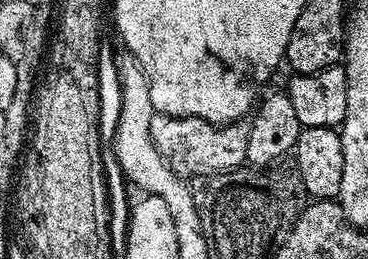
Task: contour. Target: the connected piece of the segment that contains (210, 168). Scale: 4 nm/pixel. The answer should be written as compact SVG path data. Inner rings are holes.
M156 114L151 123L151 133L157 150L166 158L172 170L184 178L206 178L244 167L247 158L247 130L248 125L243 122L216 126L207 120L199 120L196 116Z

